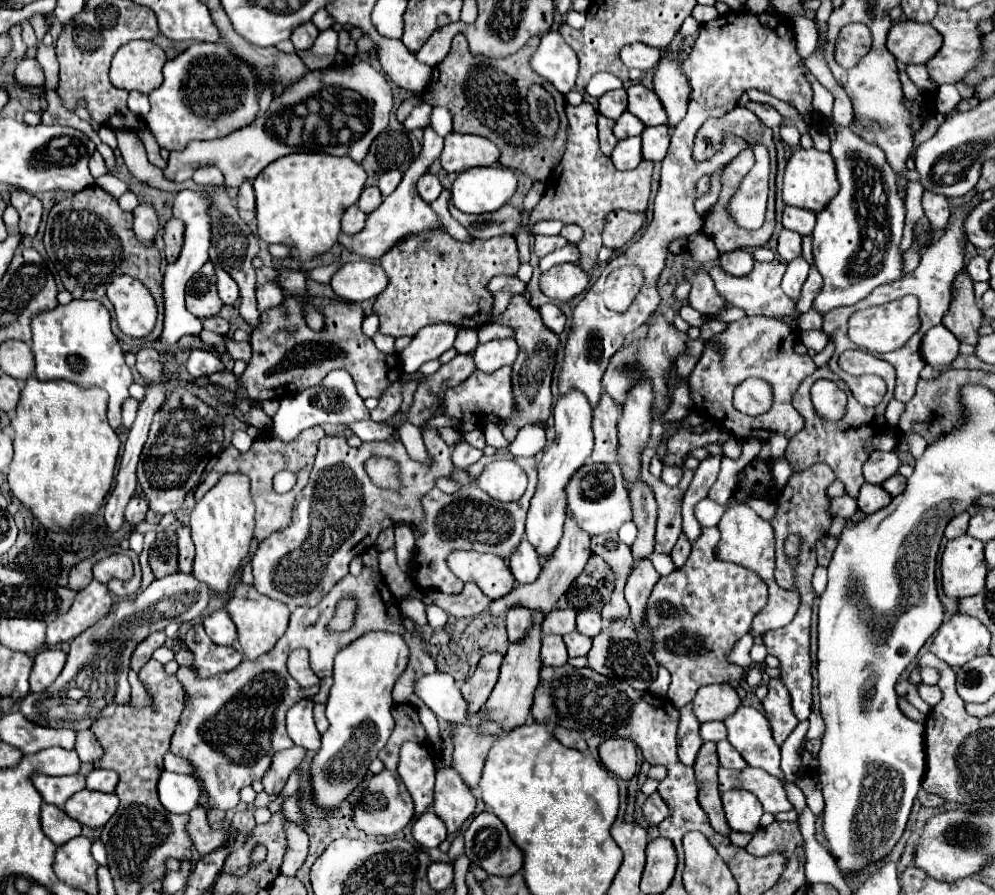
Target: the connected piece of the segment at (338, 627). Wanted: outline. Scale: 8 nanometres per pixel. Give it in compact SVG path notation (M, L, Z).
M340 599L336 613L332 617L332 621L328 623L328 631L330 633L342 633L348 631L354 625L356 619L356 599Z

